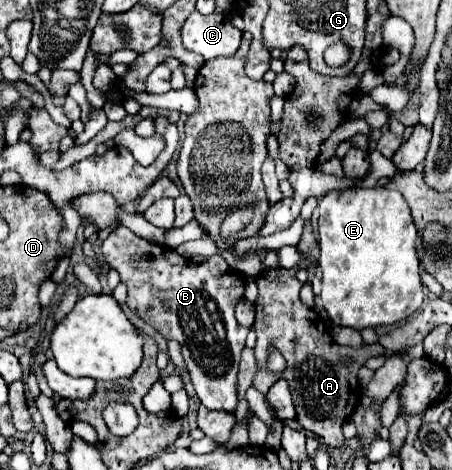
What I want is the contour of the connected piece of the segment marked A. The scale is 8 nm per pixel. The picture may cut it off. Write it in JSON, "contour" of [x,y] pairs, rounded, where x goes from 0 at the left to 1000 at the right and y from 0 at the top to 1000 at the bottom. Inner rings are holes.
{"contour":[[[597,572],[575,585],[571,602],[571,636],[562,645],[566,653],[566,683],[562,704],[571,713],[566,726],[566,764],[571,764],[571,798],[562,802],[562,823],[588,840],[588,819],[606,811],[597,798],[588,798],[588,738],[606,734],[628,755],[637,781],[624,794],[624,802],[642,819],[646,853],[655,866],[655,896],[677,913],[704,926],[712,938],[761,938],[757,904],[774,887],[770,866],[788,862],[788,849],[796,840],[792,819],[792,789],[819,760],[836,760],[850,751],[850,738],[841,730],[805,730],[801,738],[757,738],[748,734],[730,709],[717,696],[717,683],[695,666],[695,657],[677,653],[664,640],[664,615],[668,602],[655,594],[659,572]],[[761,760],[779,760],[783,772],[774,781],[761,781],[752,768]]]}

